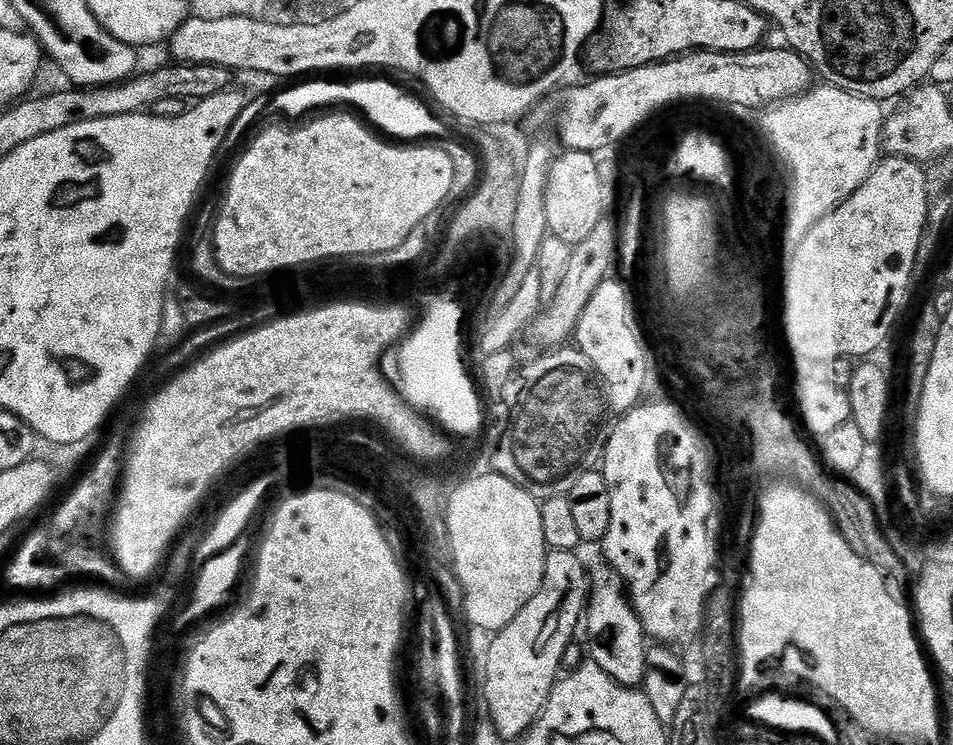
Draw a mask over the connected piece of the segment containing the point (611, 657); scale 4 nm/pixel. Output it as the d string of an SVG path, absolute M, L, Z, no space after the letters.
M601 566L597 572L590 576L590 595L586 605L586 628L588 624L588 642L586 652L591 663L597 664L603 672L614 682L618 682L623 688L640 688L647 672L646 637L644 627L638 618L638 614L632 609L632 602L628 598L623 580L607 566Z

